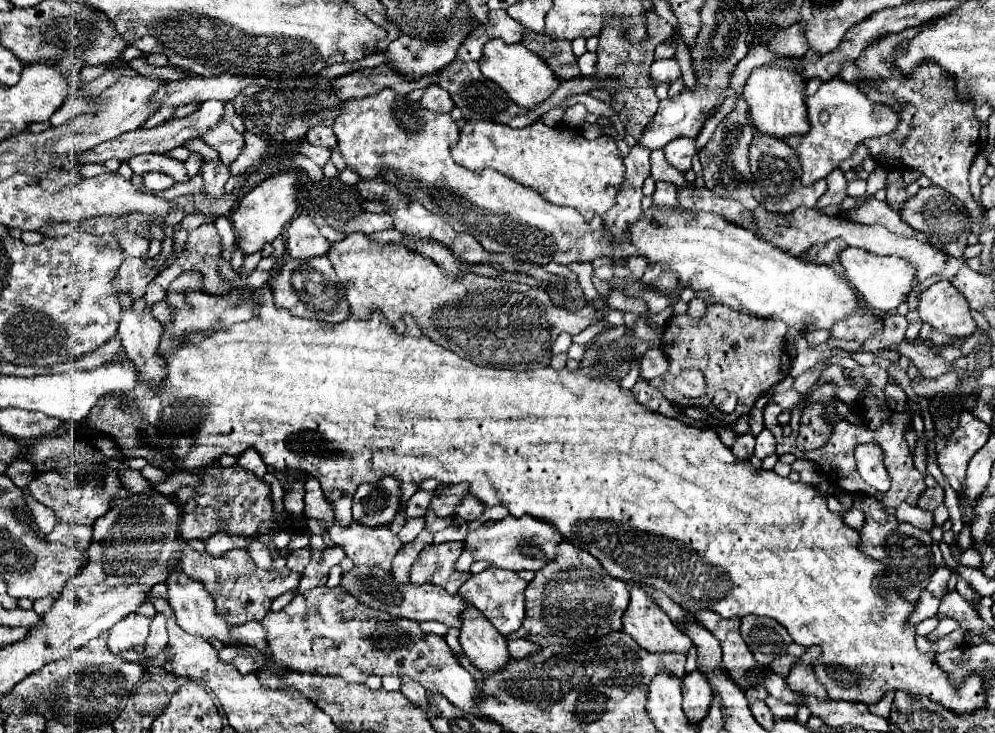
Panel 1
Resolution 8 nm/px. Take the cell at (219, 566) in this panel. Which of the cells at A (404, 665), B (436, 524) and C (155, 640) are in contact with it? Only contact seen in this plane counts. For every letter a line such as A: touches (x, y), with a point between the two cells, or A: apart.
A: touches (265, 615)
B: apart
C: apart

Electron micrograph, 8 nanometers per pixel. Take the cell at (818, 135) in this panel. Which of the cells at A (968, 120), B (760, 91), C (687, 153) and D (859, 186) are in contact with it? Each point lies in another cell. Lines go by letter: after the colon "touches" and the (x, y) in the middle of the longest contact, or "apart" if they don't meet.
A: touches (885, 133)
B: touches (808, 121)
C: apart
D: apart

